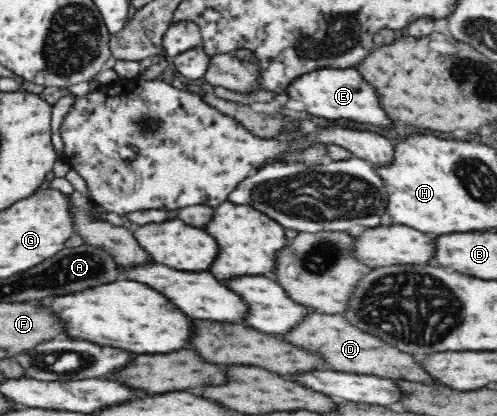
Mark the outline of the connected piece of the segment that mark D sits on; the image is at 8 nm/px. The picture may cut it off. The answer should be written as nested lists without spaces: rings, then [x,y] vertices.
[[[318,311],[309,312],[310,319],[298,327],[298,331],[290,333],[294,343],[306,343],[306,347],[322,347],[326,351],[326,359],[330,365],[340,371],[354,371],[360,375],[382,375],[384,379],[408,379],[408,381],[436,381],[424,365],[410,353],[396,349],[394,345],[386,343],[378,335],[362,331],[360,327],[352,325],[342,314],[322,314]]]

